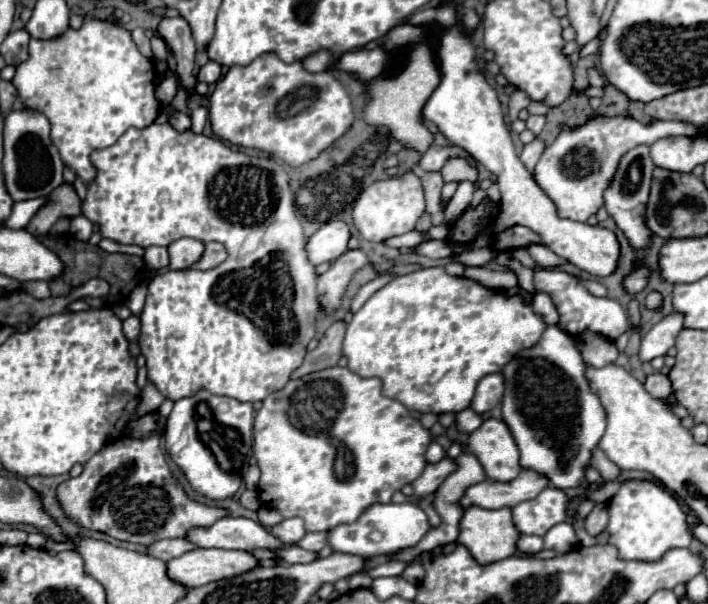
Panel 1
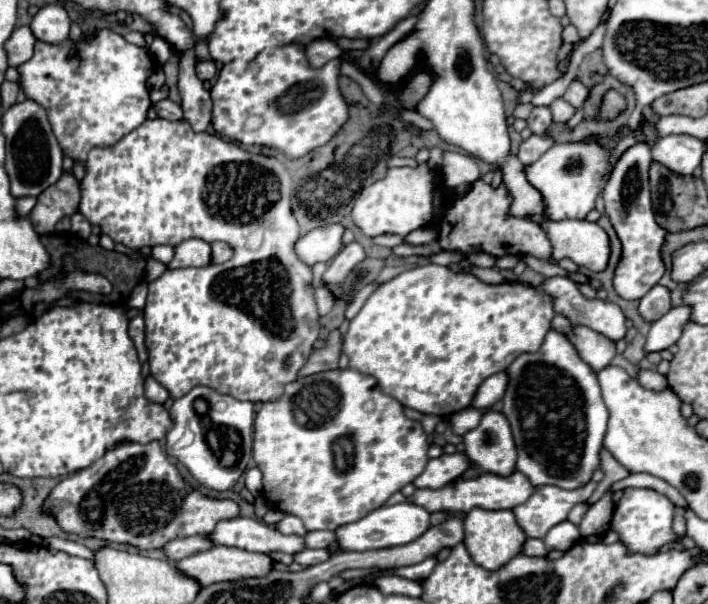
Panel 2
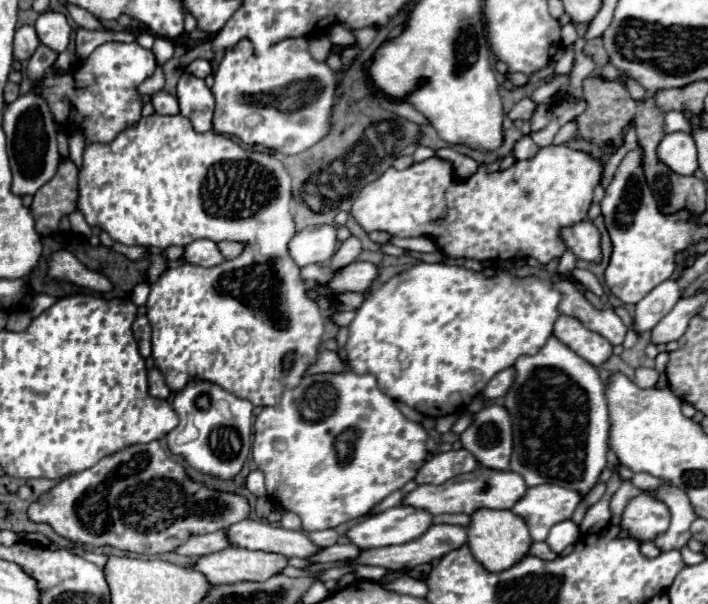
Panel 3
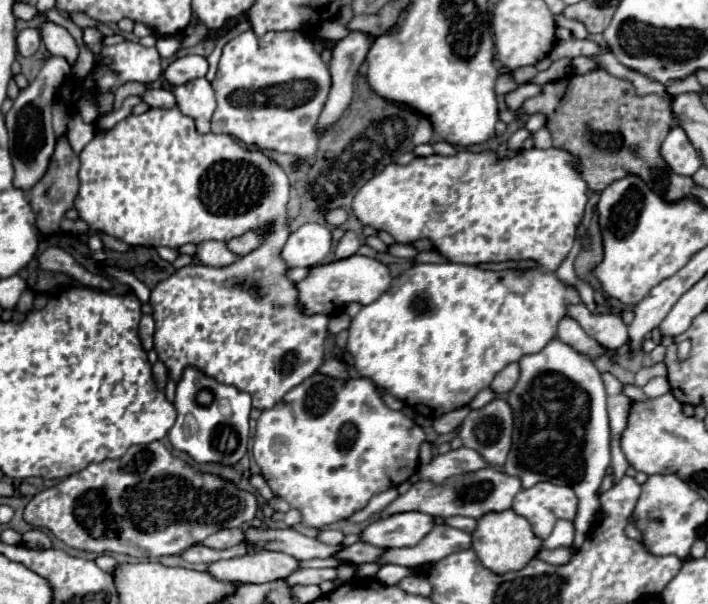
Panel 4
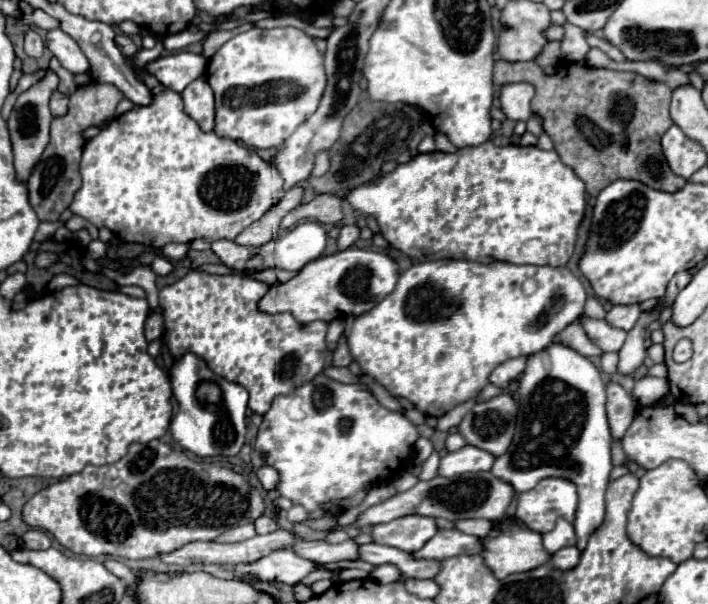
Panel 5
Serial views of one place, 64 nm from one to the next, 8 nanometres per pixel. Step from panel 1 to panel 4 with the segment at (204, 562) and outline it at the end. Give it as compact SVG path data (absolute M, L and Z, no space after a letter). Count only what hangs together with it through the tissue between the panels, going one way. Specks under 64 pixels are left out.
M258 552L234 560L220 560L210 564L210 574L218 580L234 584L264 584L272 580L286 580L300 570L300 562L284 552Z

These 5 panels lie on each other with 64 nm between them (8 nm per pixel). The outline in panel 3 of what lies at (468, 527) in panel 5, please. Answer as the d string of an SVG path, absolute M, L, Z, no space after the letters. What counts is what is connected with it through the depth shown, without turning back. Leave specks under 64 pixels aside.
M442 514L442 516L434 516L434 524L454 524L454 526L468 526L470 524L470 516L466 514Z

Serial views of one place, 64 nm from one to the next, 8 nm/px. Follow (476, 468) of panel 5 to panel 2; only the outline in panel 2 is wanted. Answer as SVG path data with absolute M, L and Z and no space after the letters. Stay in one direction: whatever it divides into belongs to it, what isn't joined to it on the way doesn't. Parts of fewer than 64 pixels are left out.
M462 452L442 454L438 458L430 458L424 472L412 482L416 488L440 488L446 482L462 476L470 468L468 456Z

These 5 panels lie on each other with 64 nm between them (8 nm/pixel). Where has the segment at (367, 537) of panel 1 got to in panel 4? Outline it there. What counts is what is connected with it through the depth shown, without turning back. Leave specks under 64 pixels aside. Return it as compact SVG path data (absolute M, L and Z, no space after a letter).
M402 512L372 522L362 540L382 548L412 548L434 528L434 518L422 512Z

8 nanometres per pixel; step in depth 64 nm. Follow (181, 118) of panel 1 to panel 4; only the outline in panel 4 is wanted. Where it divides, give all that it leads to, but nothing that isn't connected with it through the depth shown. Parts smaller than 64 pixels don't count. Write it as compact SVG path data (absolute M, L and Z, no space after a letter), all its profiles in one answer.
M148 88L140 98L152 108L170 108L176 104L172 92L164 90L164 88Z

